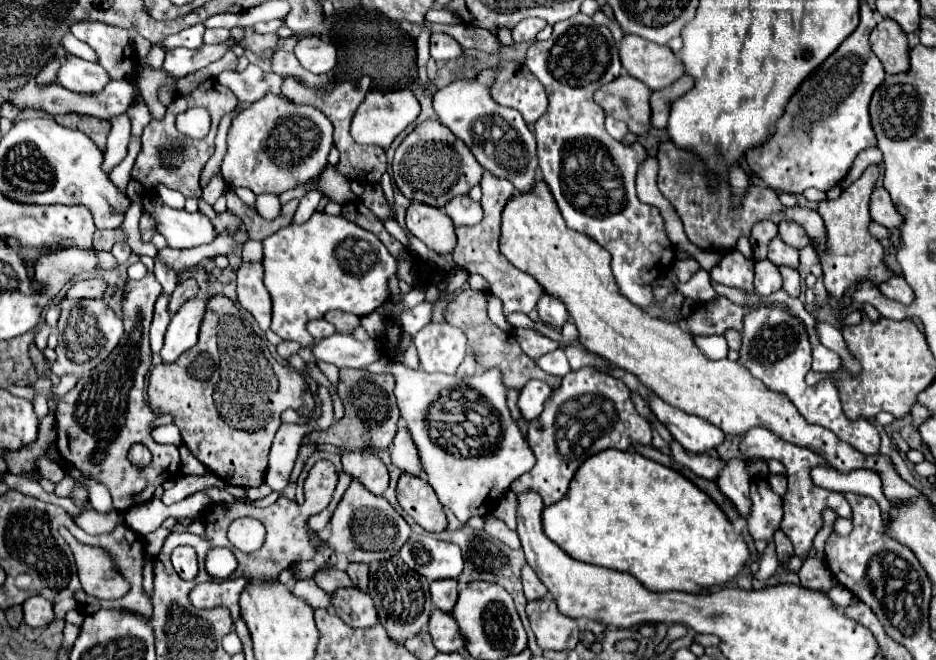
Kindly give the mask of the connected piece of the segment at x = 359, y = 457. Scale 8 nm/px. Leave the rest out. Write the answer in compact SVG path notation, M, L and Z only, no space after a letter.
M370 450L364 452L346 452L342 458L344 470L352 474L352 478L360 478L360 482L376 496L382 496L388 488L388 468Z

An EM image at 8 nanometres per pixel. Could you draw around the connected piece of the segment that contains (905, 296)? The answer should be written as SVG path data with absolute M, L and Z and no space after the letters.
M892 276L888 282L882 282L878 288L880 288L888 298L898 300L898 302L902 302L902 304L912 304L912 300L914 300L914 292L912 292L912 288L906 284L904 276Z

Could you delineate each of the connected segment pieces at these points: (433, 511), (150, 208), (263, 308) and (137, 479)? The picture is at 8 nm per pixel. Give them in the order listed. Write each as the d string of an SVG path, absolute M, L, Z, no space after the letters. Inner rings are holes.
M402 474L398 480L398 504L402 510L414 518L416 524L420 524L428 532L442 532L446 530L446 514L436 498L432 486L428 486L426 480L412 476L412 474Z
M144 198L144 212L150 212L156 218L158 232L172 248L194 248L210 244L218 236L212 222L202 212L190 214L186 210L174 210L160 198Z
M242 262L238 268L238 300L240 304L252 312L256 322L263 331L268 330L268 290L264 286L264 266L262 262Z
M148 272L142 280L128 280L124 284L122 322L124 336L116 350L88 376L82 376L76 386L60 400L56 414L58 440L56 448L68 464L78 468L84 478L98 480L108 488L118 512L126 512L132 506L154 498L154 490L166 480L174 478L180 468L180 454L176 446L156 444L152 438L154 420L158 418L148 402L144 402L144 382L152 366L152 350L148 346L148 326L152 322L154 304L162 292L162 286ZM132 442L150 446L152 462L144 468L136 468L126 458L126 448Z

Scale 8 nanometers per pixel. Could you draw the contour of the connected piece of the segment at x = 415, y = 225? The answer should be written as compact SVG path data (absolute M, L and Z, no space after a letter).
M414 200L406 210L406 228L412 236L422 240L430 250L440 256L450 254L456 246L452 220L440 208Z

